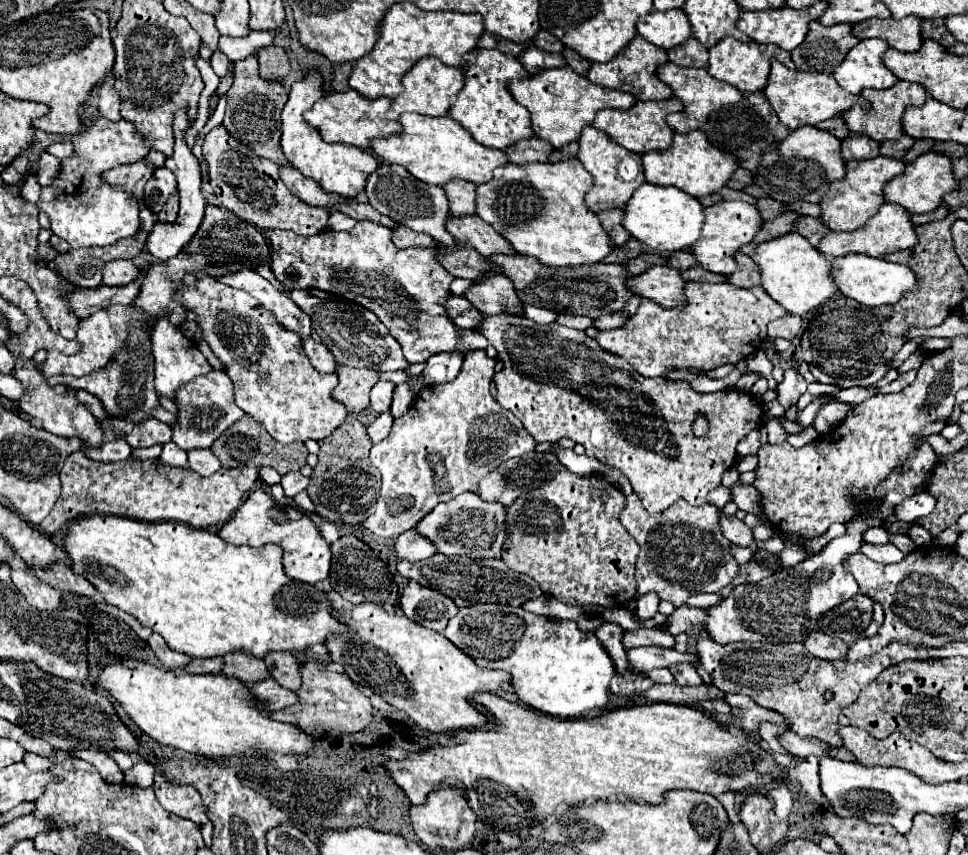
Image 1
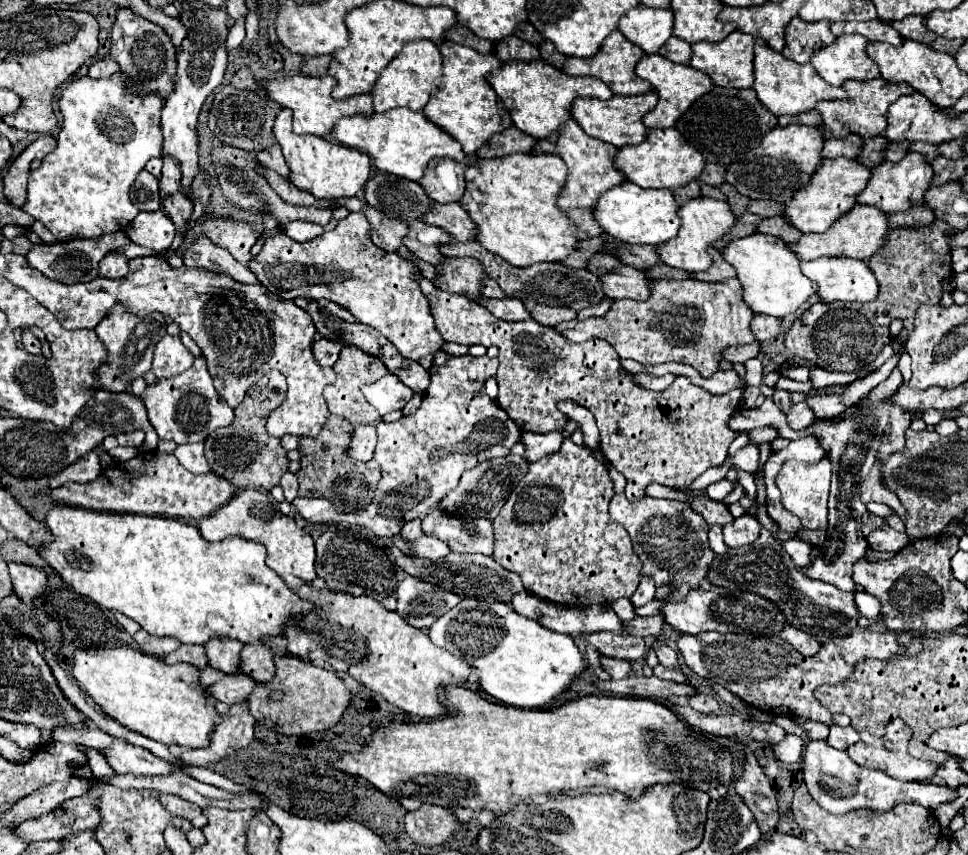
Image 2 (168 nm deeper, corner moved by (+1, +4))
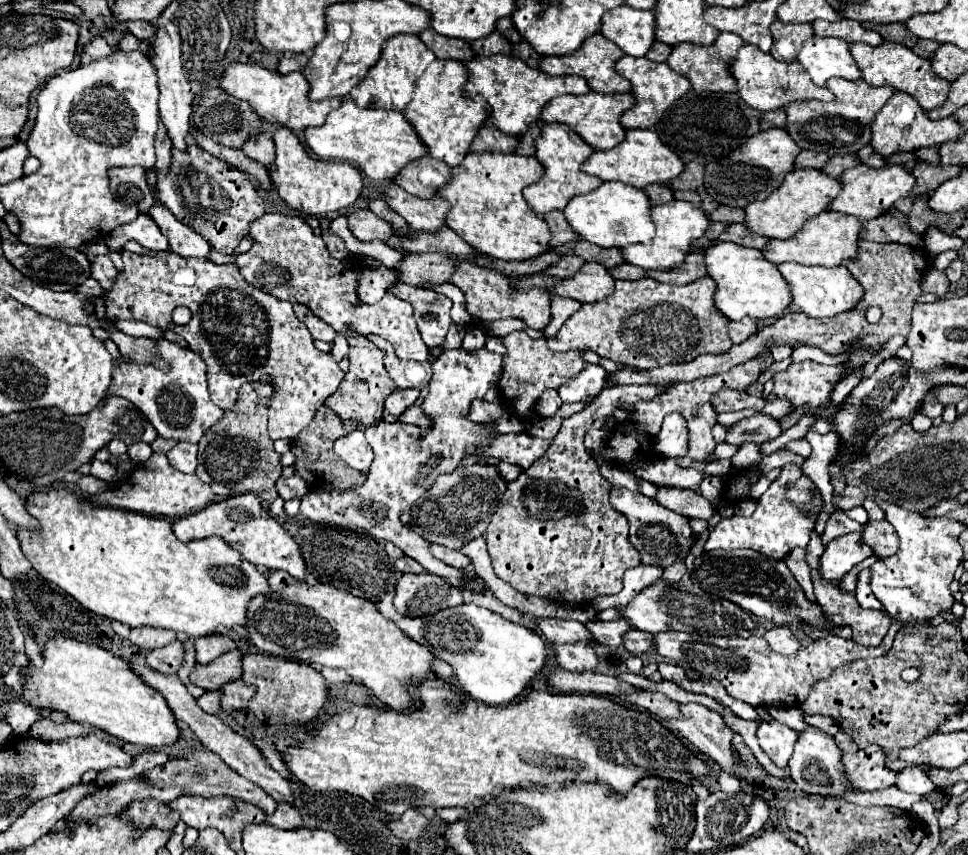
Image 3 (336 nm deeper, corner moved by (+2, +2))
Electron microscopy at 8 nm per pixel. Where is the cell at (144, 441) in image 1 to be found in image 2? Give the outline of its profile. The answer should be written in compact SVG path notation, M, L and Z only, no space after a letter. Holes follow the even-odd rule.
M123 432L123 434L119 434L117 436L117 442L119 442L119 446L139 446L139 444L143 444L143 440L145 440L145 432Z

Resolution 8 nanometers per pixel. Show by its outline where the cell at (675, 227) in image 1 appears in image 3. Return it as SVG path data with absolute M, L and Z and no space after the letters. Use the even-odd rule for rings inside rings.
M602 182L588 194L578 194L562 210L566 222L580 238L600 248L622 248L630 244L648 244L654 238L654 224L650 218L648 196L624 182Z

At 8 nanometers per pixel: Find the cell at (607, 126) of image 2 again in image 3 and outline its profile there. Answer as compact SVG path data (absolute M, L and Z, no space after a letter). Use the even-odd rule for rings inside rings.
M588 92L582 96L556 96L548 106L544 106L540 120L542 122L560 122L570 130L580 134L594 150L610 150L624 140L624 128L620 126L620 116L624 110L634 106L632 94L600 94Z

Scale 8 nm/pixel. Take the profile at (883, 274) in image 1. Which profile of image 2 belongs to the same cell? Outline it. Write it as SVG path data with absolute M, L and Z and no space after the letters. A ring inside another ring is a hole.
M823 256L813 262L801 262L801 270L807 278L819 284L819 296L823 302L871 302L879 294L879 284L877 278L873 276L873 270L869 268L867 262L863 260L853 260L853 258L837 258L837 256Z

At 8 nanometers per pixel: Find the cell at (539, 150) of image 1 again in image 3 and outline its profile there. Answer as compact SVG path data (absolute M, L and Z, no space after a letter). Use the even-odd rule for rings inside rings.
M484 124L470 144L470 152L514 152L518 140L502 134L492 124Z

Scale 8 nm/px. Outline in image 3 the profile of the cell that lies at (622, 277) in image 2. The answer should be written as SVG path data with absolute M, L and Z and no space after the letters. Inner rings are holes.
M590 262L584 264L574 276L564 278L560 286L552 288L550 292L562 298L572 298L578 302L598 302L612 294L614 290L614 278L608 274L608 270L602 264Z

